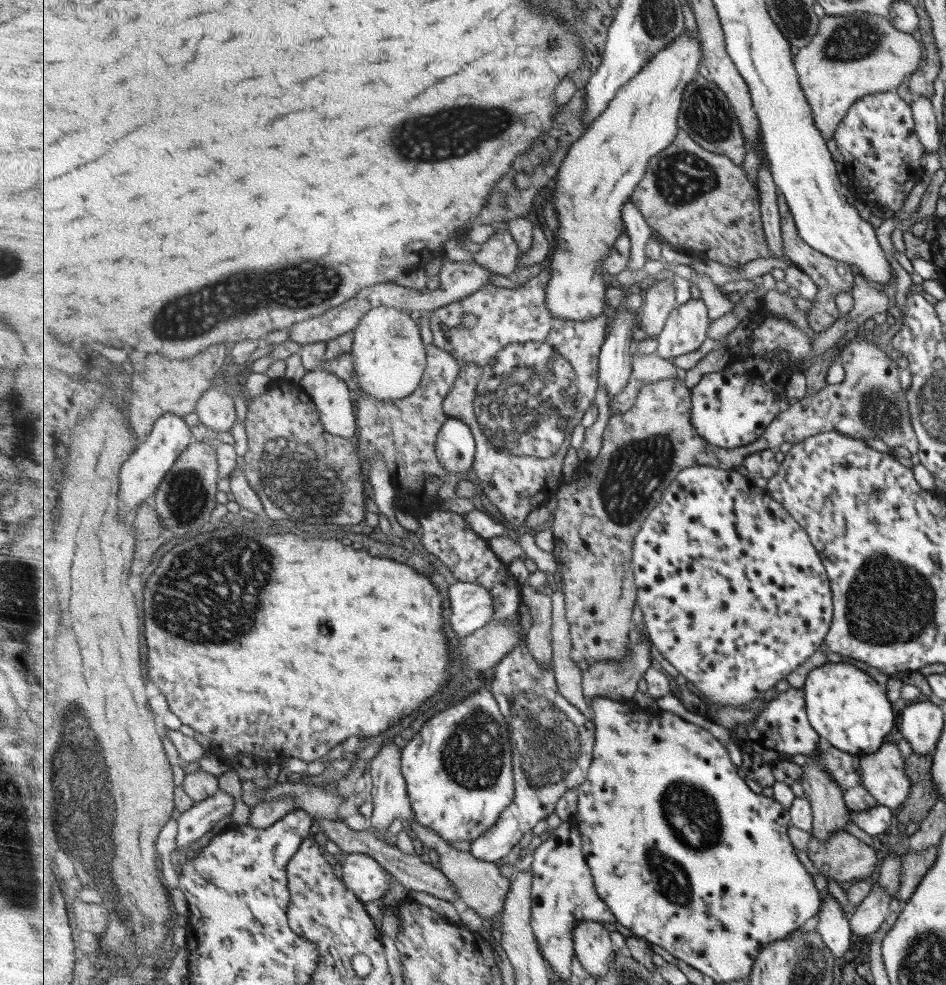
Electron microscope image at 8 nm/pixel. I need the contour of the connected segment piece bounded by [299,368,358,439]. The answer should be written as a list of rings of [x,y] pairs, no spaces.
[[[321,368],[308,372],[299,383],[305,393],[317,404],[321,412],[321,424],[327,432],[355,439],[358,422],[355,419],[356,405],[351,388],[339,376]]]

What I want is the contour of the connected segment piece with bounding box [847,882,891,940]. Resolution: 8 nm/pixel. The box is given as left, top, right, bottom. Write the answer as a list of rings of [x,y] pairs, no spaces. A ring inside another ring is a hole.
[[[875,882],[867,896],[855,906],[855,912],[847,916],[851,934],[868,940],[885,920],[889,901],[891,897],[887,896],[885,888]]]

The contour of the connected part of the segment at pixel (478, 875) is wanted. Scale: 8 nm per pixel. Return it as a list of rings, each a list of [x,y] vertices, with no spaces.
[[[419,821],[411,822],[411,827],[423,846],[427,849],[434,849],[440,856],[440,869],[455,884],[455,890],[459,890],[461,901],[483,918],[491,918],[491,916],[499,913],[503,914],[505,899],[507,899],[507,893],[511,889],[513,876],[510,878],[503,877],[495,862],[485,862],[475,858],[470,851],[463,852],[463,850],[453,848],[445,838],[435,833],[435,830],[422,825]]]

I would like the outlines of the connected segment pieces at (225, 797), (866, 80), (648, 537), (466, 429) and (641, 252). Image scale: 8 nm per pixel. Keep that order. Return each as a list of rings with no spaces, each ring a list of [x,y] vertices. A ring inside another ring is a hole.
[[[219,790],[207,800],[195,803],[191,810],[183,810],[177,820],[177,847],[191,846],[197,839],[209,834],[220,820],[235,810],[233,802],[235,798],[229,792]]]
[[[877,13],[824,15],[812,40],[793,56],[801,91],[821,136],[830,139],[848,108],[861,96],[889,92],[907,81],[917,70],[921,49],[911,33],[895,30],[886,16]]]
[[[693,465],[681,470],[667,487],[657,507],[645,519],[633,545],[633,572],[637,582],[638,605],[655,653],[664,657],[670,669],[685,676],[712,703],[731,705],[741,710],[759,705],[763,692],[775,688],[777,682],[796,671],[809,655],[815,654],[831,624],[832,600],[826,572],[821,566],[817,551],[809,542],[801,523],[771,495],[764,483],[739,474],[736,469]]]
[[[448,417],[437,438],[437,456],[453,473],[474,468],[476,436],[472,428],[459,417]]]
[[[629,201],[624,205],[624,223],[627,229],[627,234],[632,241],[632,256],[629,271],[639,271],[645,268],[645,246],[647,240],[651,239],[653,228],[645,221],[641,209]]]

